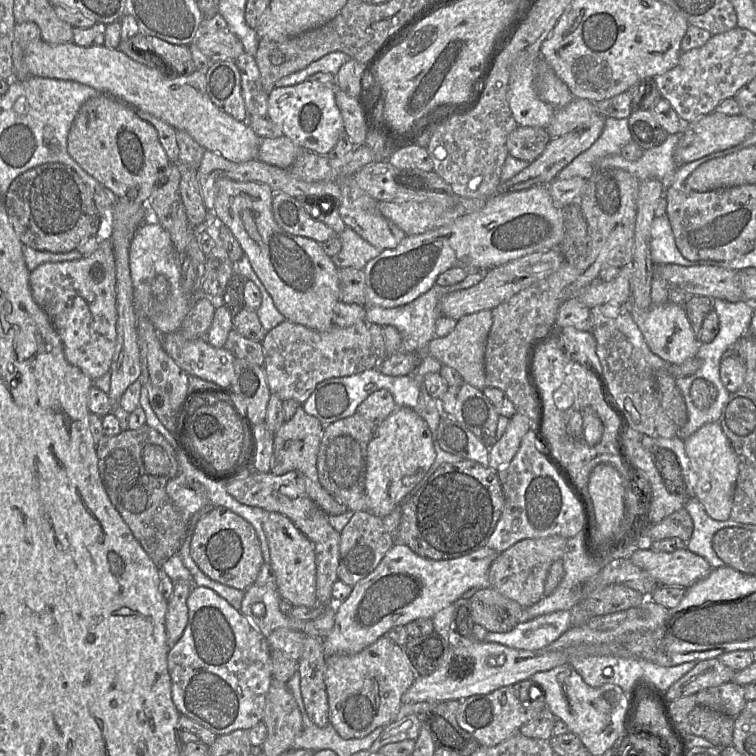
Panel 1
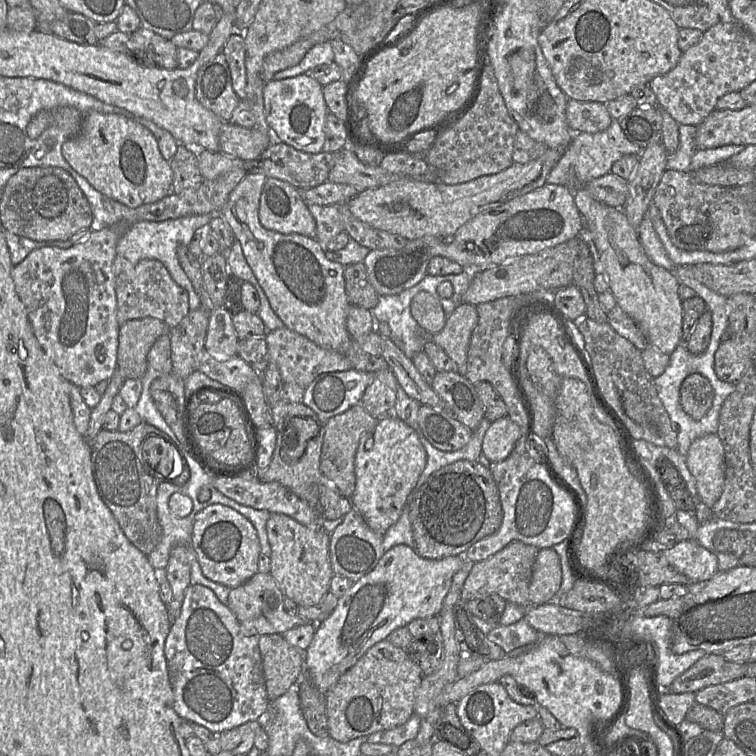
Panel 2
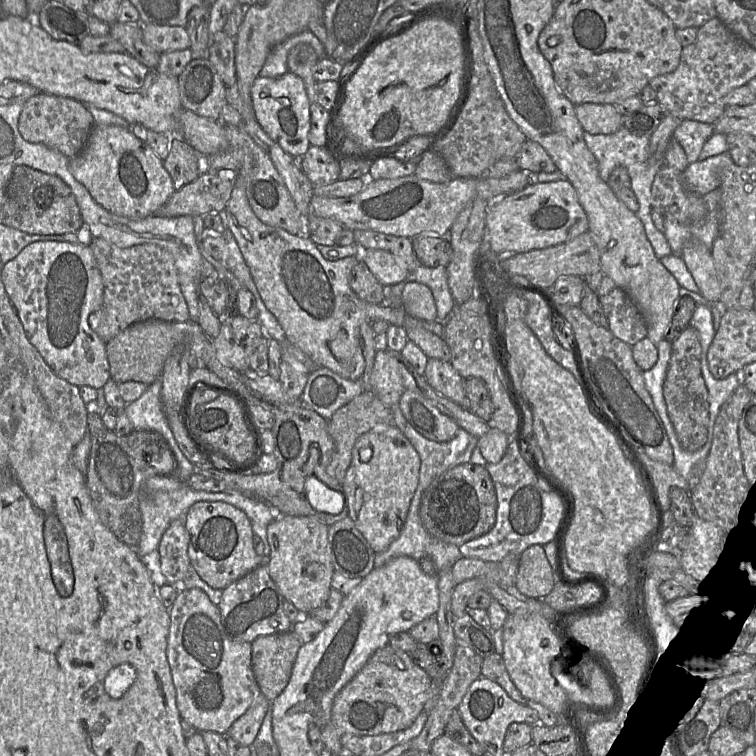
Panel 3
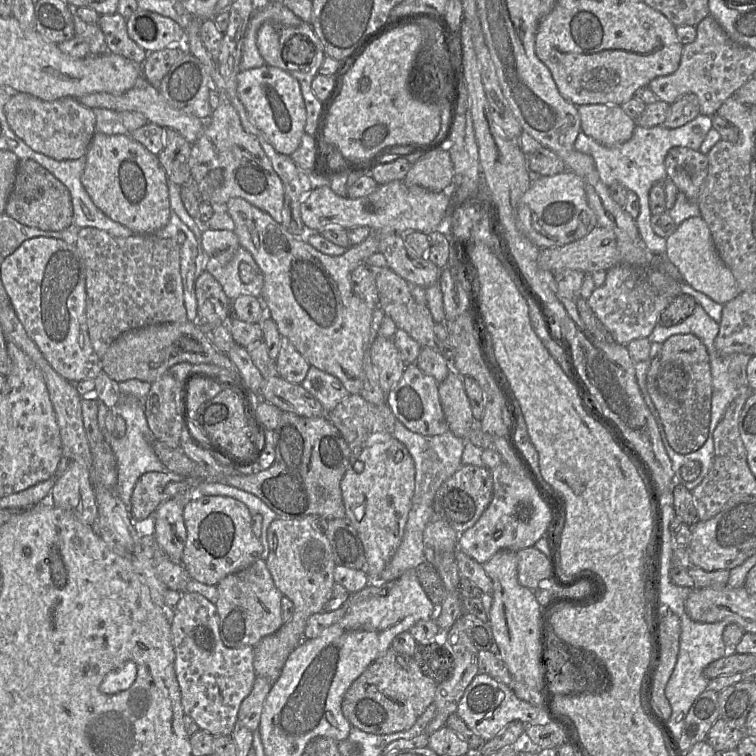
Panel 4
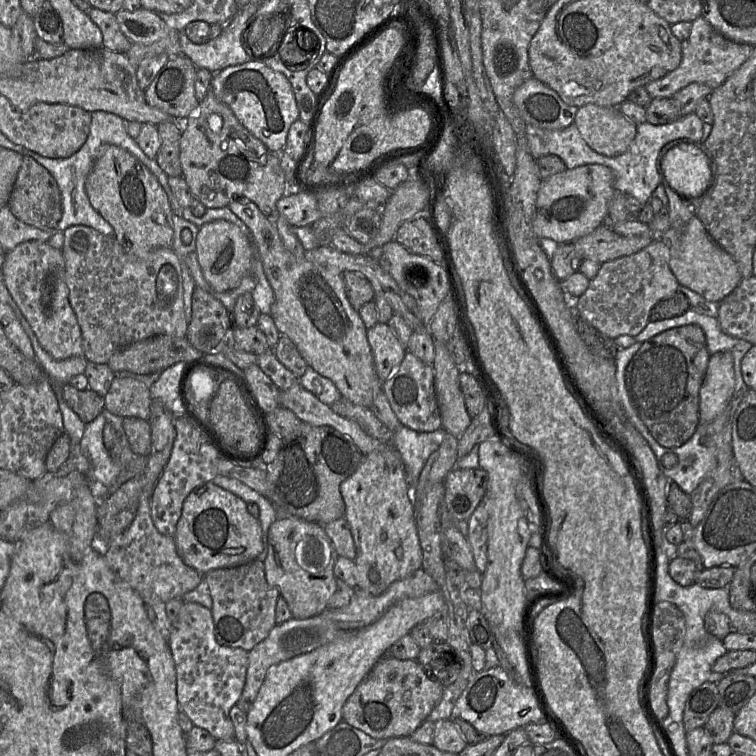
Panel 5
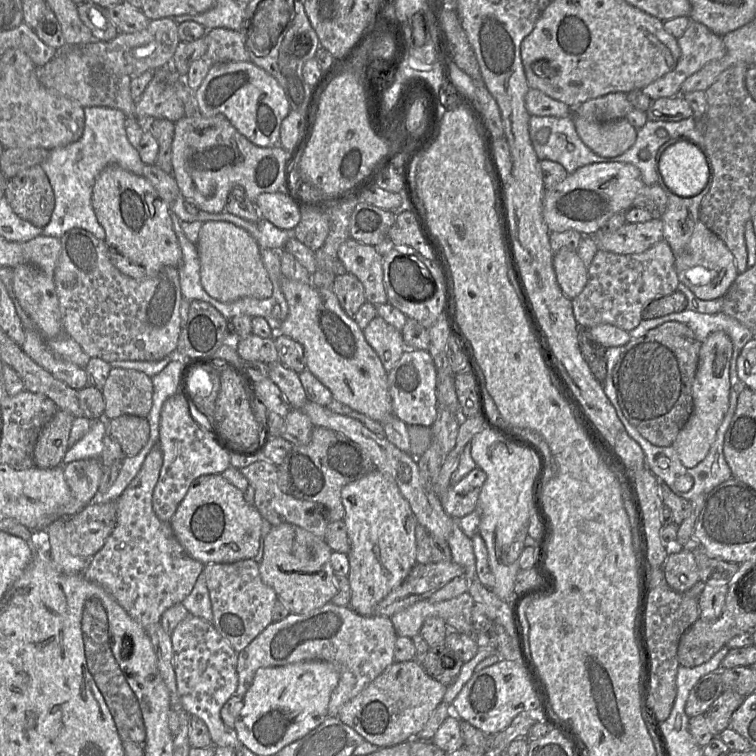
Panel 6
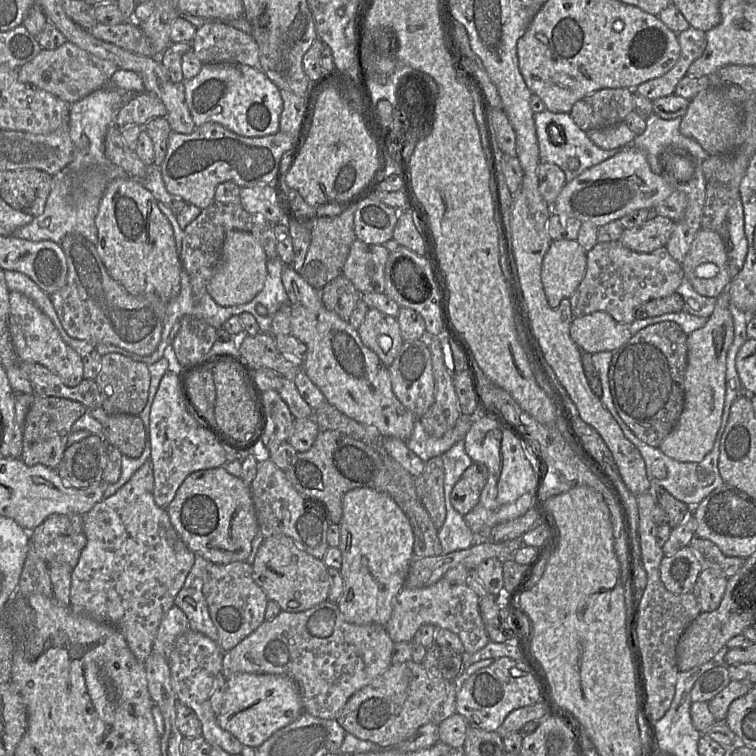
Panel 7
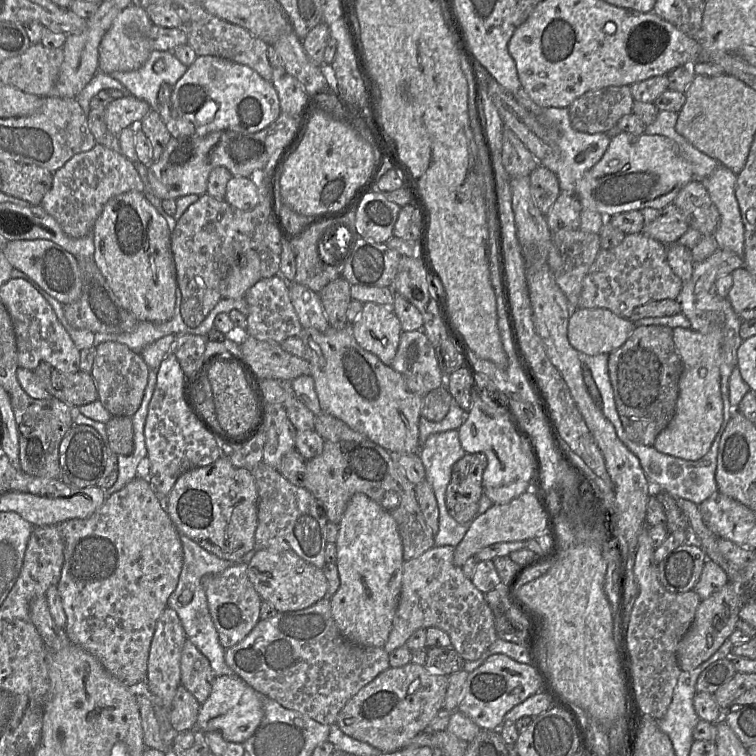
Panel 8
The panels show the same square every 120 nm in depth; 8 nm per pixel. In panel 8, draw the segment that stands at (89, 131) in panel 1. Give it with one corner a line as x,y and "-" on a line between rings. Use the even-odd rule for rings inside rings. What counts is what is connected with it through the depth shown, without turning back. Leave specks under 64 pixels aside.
128,191
104,205
92,233
93,259
122,306
138,321
164,323
171,320
178,286
171,231
164,216
142,192

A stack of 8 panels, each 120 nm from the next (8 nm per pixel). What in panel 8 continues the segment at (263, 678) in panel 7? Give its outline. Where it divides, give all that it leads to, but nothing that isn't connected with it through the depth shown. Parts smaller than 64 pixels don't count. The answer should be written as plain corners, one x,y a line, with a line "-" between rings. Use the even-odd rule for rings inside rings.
230,676
216,677
207,700
200,705
197,730
218,732
229,742
243,744
257,730
264,716
262,696
241,678

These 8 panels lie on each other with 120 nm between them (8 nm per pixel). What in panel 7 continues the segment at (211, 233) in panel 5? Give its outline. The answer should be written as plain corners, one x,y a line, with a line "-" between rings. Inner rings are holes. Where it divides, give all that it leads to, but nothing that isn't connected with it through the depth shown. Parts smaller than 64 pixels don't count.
246,231
227,232
220,251
217,270
207,285
207,292
220,306
236,306
250,302
263,288
267,278
268,257
255,237

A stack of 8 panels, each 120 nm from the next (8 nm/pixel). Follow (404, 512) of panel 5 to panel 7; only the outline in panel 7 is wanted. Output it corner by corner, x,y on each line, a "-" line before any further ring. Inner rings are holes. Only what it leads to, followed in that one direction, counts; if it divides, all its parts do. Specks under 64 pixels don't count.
361,487
350,490
343,496
339,528
340,544
338,548
342,555
342,565
339,570
343,579
343,593
337,606
349,623
386,626
392,614
394,600
403,589
414,560
414,534
409,519
388,494

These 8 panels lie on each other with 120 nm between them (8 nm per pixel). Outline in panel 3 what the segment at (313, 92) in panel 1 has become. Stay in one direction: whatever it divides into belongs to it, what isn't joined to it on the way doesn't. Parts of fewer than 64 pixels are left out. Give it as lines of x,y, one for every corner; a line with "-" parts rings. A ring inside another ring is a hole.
290,71
280,77
259,76
252,85
251,98
255,117
270,138
288,154
303,156
311,146
310,101
304,81

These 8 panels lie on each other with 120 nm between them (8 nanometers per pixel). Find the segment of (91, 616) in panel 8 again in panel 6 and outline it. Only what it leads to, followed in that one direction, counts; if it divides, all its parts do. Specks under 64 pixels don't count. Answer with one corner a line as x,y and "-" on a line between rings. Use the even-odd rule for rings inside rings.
154,446
137,475
116,499
116,526
103,547
90,558
82,573
84,578
101,586
143,628
160,622
162,614
168,608
181,603
191,593
205,565
186,553
174,536
170,524
161,521
152,508
152,495
159,479
162,463
162,451
158,446

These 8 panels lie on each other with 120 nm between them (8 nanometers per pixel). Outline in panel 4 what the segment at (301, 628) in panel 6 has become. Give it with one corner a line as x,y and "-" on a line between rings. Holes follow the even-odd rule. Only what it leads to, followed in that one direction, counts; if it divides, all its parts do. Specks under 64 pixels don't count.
256,676
252,691
240,705
237,721
252,733
259,728
264,702
271,686
267,679

